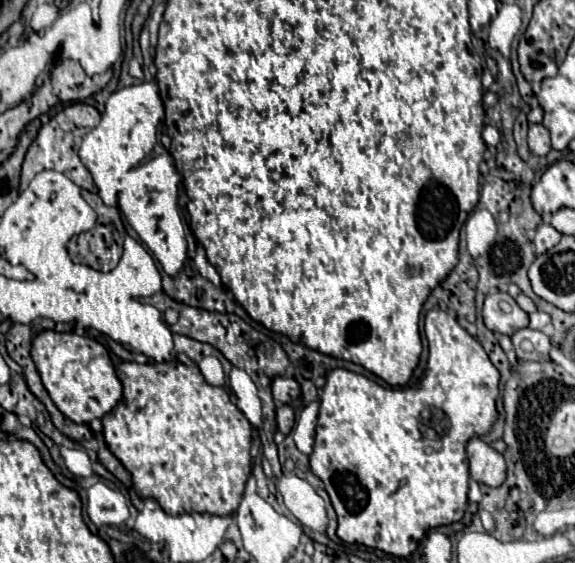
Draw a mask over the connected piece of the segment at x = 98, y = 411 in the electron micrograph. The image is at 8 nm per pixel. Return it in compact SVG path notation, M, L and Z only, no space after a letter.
M42 331L32 343L32 359L54 405L74 423L90 423L110 413L122 399L122 383L104 345L74 332Z

